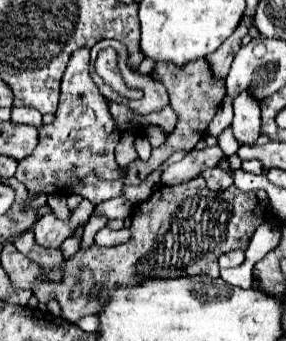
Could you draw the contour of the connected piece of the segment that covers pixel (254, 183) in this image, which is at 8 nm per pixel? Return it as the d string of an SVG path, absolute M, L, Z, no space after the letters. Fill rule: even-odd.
M220 161L216 167L222 169L224 173L228 173L234 179L234 187L240 191L256 191L256 189L266 191L266 187L268 187L268 179L264 175L250 175L242 169L232 169L228 161Z

